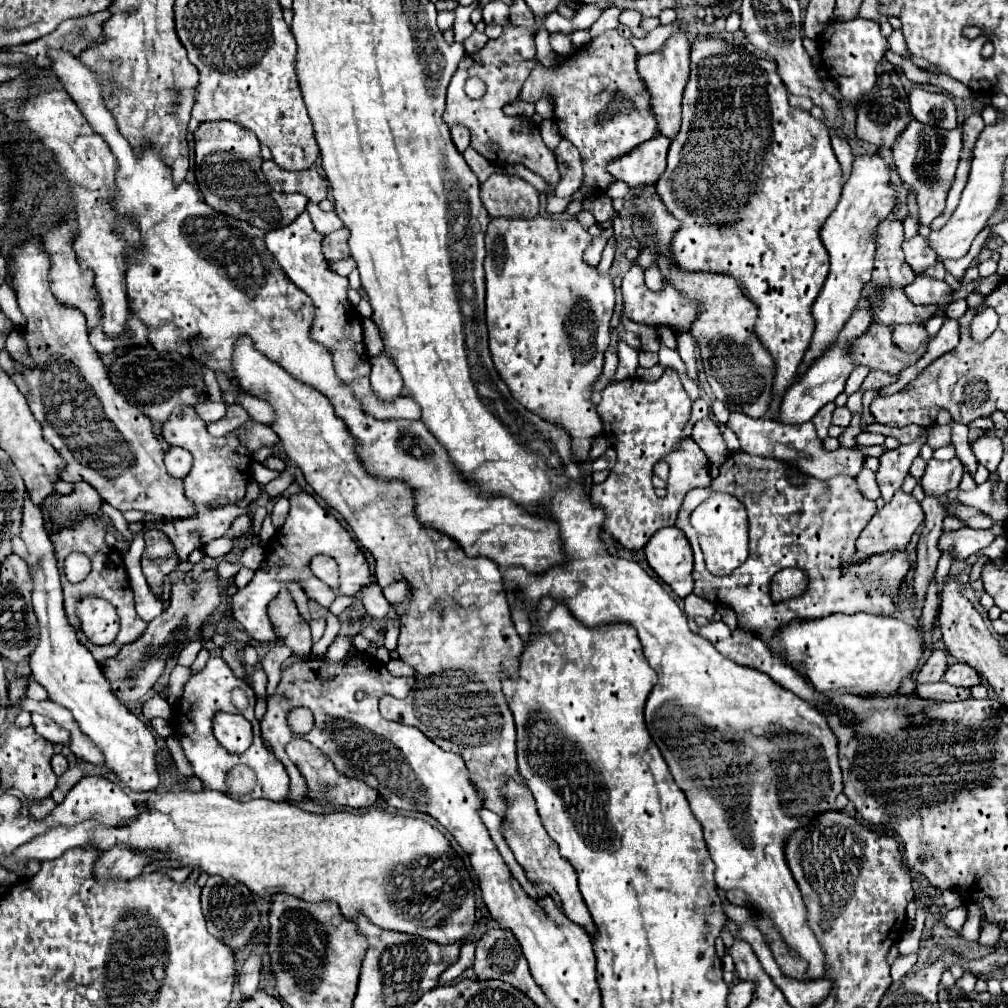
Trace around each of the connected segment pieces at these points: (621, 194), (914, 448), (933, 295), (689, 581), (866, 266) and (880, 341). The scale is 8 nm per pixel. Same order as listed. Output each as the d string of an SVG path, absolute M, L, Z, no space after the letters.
M615 180L615 182L611 182L611 184L609 184L609 188L605 190L605 194L607 194L609 198L611 198L611 196L613 196L613 198L625 198L625 196L629 196L629 194L631 194L631 188Z
M921 434L915 442L911 444L901 444L895 450L887 450L881 458L879 458L879 470L877 470L877 484L881 490L881 498L885 502L889 502L893 498L893 494L901 488L909 466L913 462L913 458L919 454L921 446L925 444L927 434Z
M917 276L909 286L905 286L905 294L913 304L949 304L953 300L949 284L945 280L935 280L929 276Z
M677 526L657 530L645 546L645 556L657 576L669 584L679 598L693 592L693 550Z
M865 154L855 156L853 172L847 184L843 186L841 200L833 214L827 218L821 240L831 256L831 270L825 280L823 290L819 292L813 304L813 320L815 320L815 336L803 364L799 366L799 376L803 376L817 358L821 358L827 348L837 340L841 328L851 318L865 284L871 280L873 272L873 252L875 252L875 238L873 232L879 220L885 220L895 206L895 188L889 184L889 166L879 154Z
M871 324L867 332L863 332L855 344L851 344L851 358L853 364L869 366L885 370L893 376L899 376L899 372L911 364L915 364L921 356L899 352L899 348L891 342L891 328L883 324Z

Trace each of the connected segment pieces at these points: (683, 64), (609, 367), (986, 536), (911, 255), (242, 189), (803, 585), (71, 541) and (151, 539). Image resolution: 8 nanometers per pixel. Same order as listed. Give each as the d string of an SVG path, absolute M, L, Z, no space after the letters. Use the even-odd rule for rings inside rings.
M681 28L663 44L661 52L651 52L637 60L637 72L649 90L649 96L651 96L649 104L655 114L659 134L667 136L669 140L673 140L681 128L681 96L689 76L689 50L691 50L689 34L685 28Z
M605 352L605 372L603 372L601 380L595 382L595 386L592 386L592 392L600 392L609 384L611 376L613 376L615 370L617 370L617 362L619 362L619 358L617 358L615 352Z
M999 522L989 530L973 530L973 528L959 528L953 532L943 532L939 538L939 550L949 552L953 560L965 560L971 554L987 548L995 536L1007 536L1005 526Z
M919 234L903 242L903 252L905 252L907 264L909 264L915 272L921 272L921 270L933 266L935 262L941 262L939 258L935 258L935 252L933 252L931 246L927 244L927 240L925 240L923 236L919 236Z
M203 122L195 136L195 176L205 202L233 218L247 220L265 232L291 224L307 206L303 194L275 192L261 170L263 158L259 140L251 130L235 122Z
M785 568L771 578L771 598L773 602L785 602L797 598L807 590L809 576L799 568Z
M87 514L83 520L79 520L75 526L67 526L67 528L61 528L57 532L51 534L51 542L53 542L53 548L55 548L55 556L57 556L57 566L59 566L59 572L61 572L61 584L63 584L63 604L65 604L65 614L67 614L67 620L69 624L75 628L77 632L77 640L89 648L89 652L95 656L95 660L99 662L99 666L103 666L105 660L109 658L115 658L119 654L119 650L137 640L145 628L147 628L147 622L143 622L137 612L135 612L135 600L133 600L133 590L131 590L131 584L129 584L129 578L127 578L127 570L125 570L125 564L123 564L123 556L115 550L115 548L109 548L105 544L105 532L107 532L107 522L97 514L97 516L91 516ZM71 552L83 552L91 558L93 562L93 570L91 574L81 582L81 584L71 584L65 574L63 574L63 560L67 558L67 554ZM83 594L91 594L91 596L99 596L99 598L105 598L109 600L117 612L119 612L119 618L121 618L121 630L119 630L119 636L115 638L113 644L109 646L95 646L87 640L87 636L81 632L79 628L79 620L77 620L77 614L75 614L75 606L77 606L77 598L83 596Z
M159 530L145 532L145 552L141 556L141 568L147 578L147 584L157 600L163 600L163 582L169 572L173 572L179 564L177 552Z

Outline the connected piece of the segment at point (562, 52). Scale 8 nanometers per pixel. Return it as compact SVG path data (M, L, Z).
M551 34L551 48L559 54L559 56L569 56L575 52L571 36L567 34Z

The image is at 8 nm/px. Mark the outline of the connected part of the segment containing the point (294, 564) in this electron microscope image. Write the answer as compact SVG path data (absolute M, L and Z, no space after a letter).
M299 492L293 494L289 498L291 502L291 510L289 516L285 520L285 524L277 530L277 534L265 544L265 560L263 566L255 570L253 580L237 590L237 594L231 600L231 608L233 608L233 618L243 624L243 628L249 632L249 636L257 642L275 642L279 636L275 634L275 628L267 616L267 606L269 602L279 594L281 588L287 588L289 582L297 582L303 592L317 602L321 608L329 608L331 602L335 600L335 592L321 582L309 568L309 562L313 556L317 554L327 554L331 558L335 558L335 562L339 564L339 574L341 574L341 594L355 594L361 588L365 588L371 582L371 574L369 574L369 564L361 552L361 548L357 546L357 542L349 536L349 532L337 522L337 518L333 514L329 514L327 510L323 510L317 500L307 494L307 492Z

